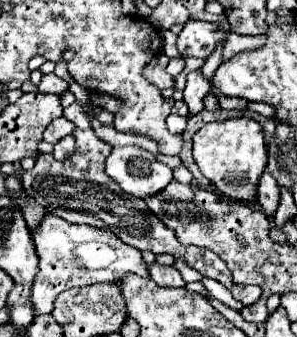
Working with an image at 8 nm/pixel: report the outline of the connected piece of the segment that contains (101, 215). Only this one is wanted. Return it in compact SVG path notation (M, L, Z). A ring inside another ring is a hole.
M73 83L69 87L69 91L75 95L75 103L71 107L67 107L63 111L63 117L73 121L75 130L73 136L77 147L77 153L65 161L57 161L51 155L41 155L35 161L33 171L25 171L21 177L23 189L29 197L33 197L37 203L41 203L45 207L47 213L57 215L69 223L85 223L103 231L113 231L123 243L139 249L139 251L151 251L155 255L161 253L171 253L177 259L183 259L191 269L197 269L201 275L219 281L221 285L225 285L233 297L237 301L241 301L243 305L253 305L259 301L261 297L261 289L253 287L253 285L237 285L231 279L231 271L227 269L227 265L221 261L219 255L215 255L209 249L201 249L201 247L191 247L191 245L181 245L175 231L171 231L163 221L159 221L145 205L145 201L137 199L137 197L129 197L129 193L125 193L107 173L105 173L105 159L111 153L111 145L107 145L105 141L97 139L93 135L89 127L89 117L83 113L87 109L89 101L89 93Z

